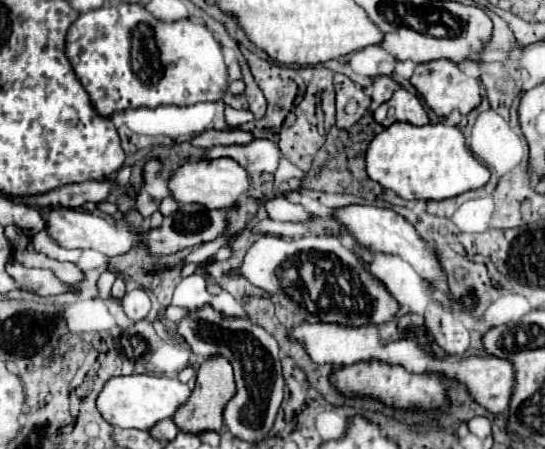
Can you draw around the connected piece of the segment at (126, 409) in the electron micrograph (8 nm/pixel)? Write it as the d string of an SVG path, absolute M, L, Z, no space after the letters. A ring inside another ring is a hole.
M137 374L137 376L121 376L111 378L97 398L97 410L101 416L117 428L137 428L137 430L151 430L157 422L165 418L173 418L179 406L187 402L191 390L187 384L179 382L177 378L153 376L153 374Z

